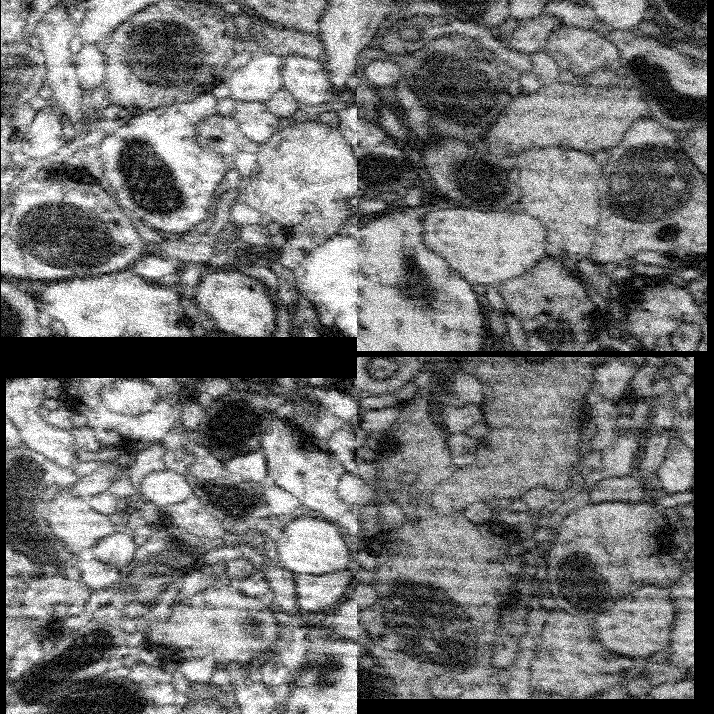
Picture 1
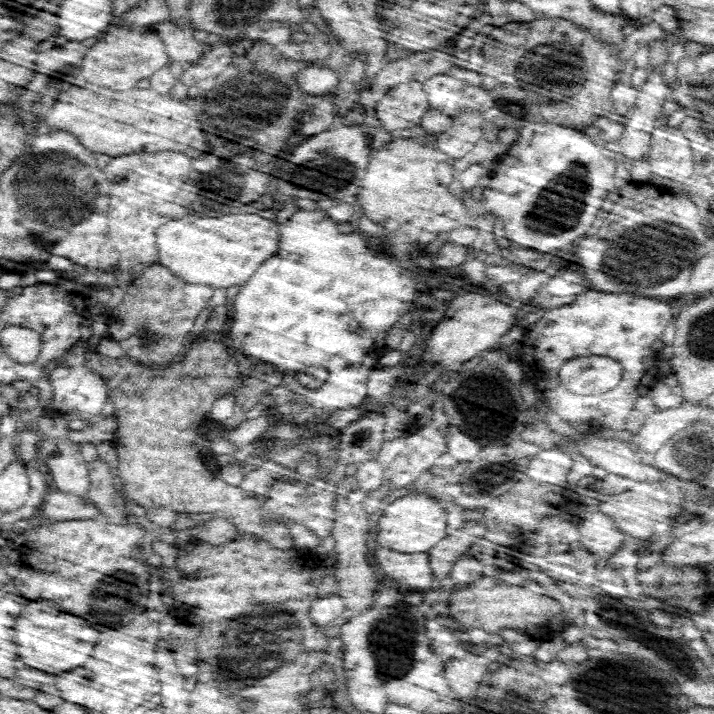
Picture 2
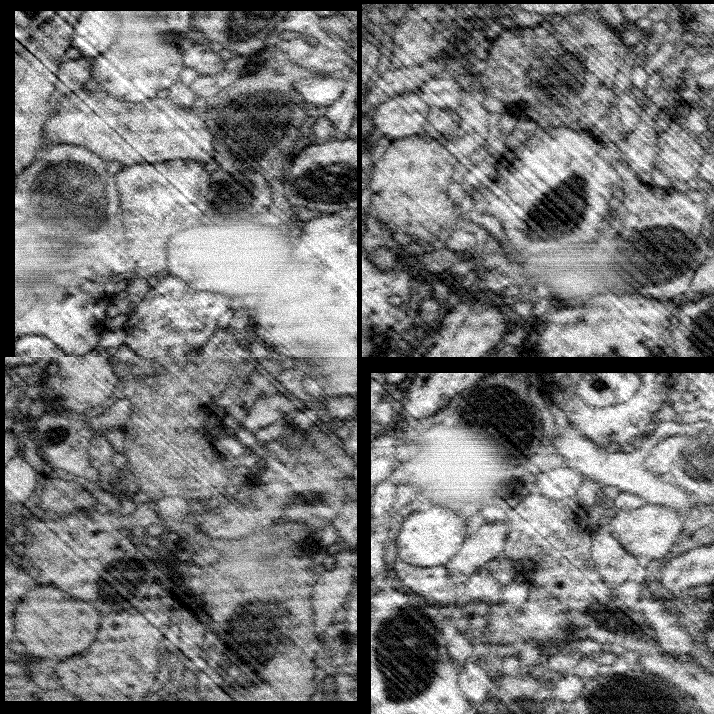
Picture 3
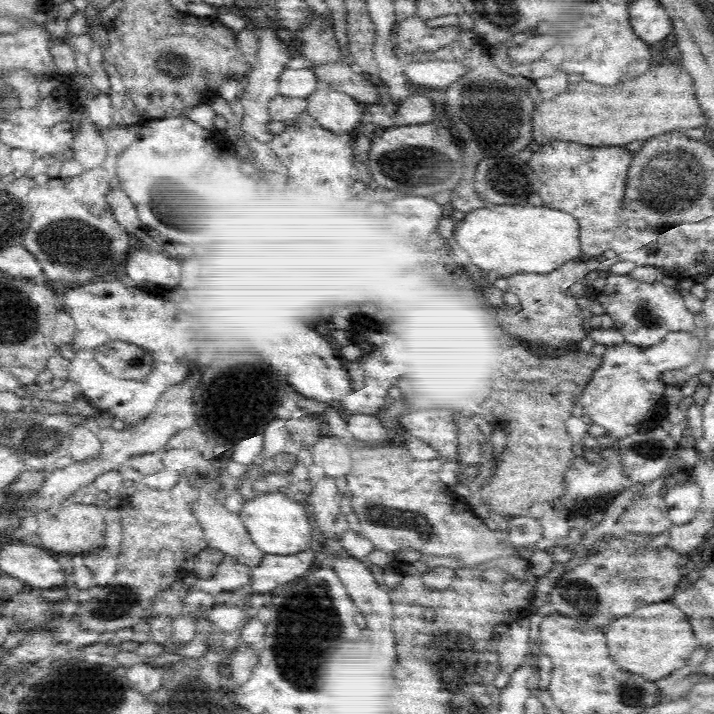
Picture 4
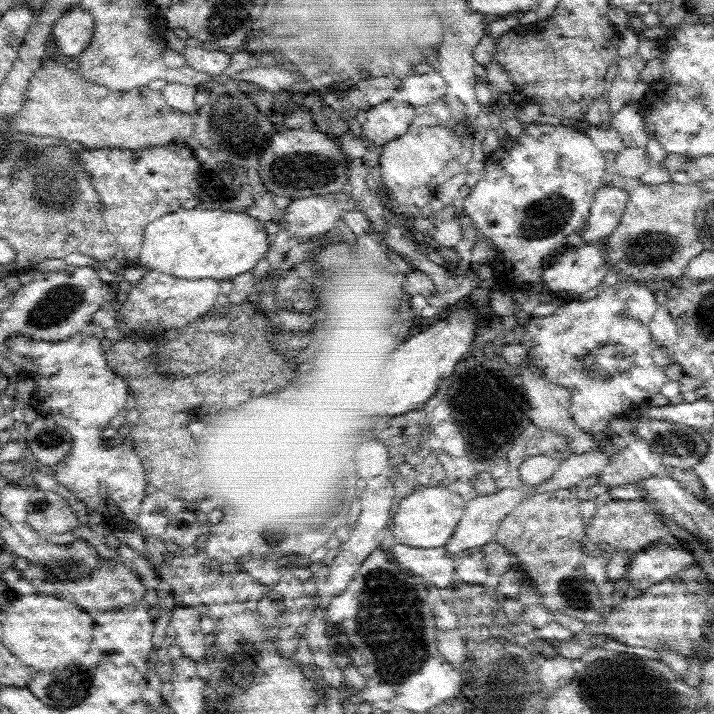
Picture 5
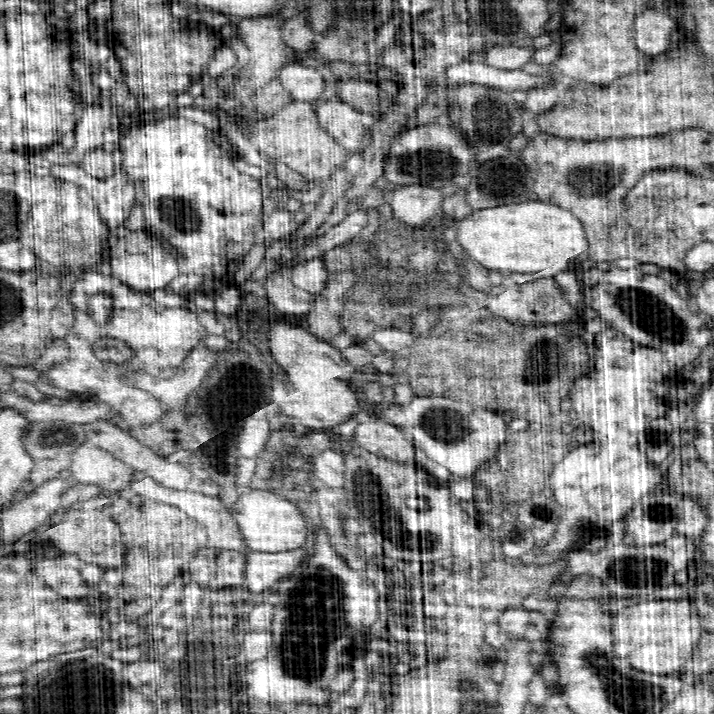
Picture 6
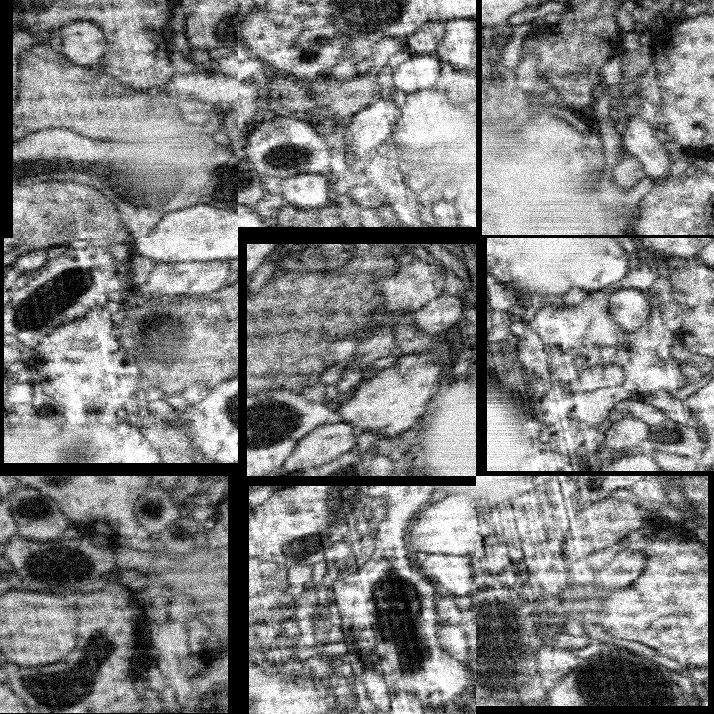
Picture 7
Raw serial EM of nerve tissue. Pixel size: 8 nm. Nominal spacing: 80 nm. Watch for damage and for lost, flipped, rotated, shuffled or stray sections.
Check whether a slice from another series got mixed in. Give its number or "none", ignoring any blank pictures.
none

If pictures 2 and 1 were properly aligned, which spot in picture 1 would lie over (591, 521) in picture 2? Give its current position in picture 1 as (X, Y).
(128, 541)

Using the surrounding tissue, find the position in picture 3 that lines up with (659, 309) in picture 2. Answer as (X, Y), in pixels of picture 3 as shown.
(663, 313)

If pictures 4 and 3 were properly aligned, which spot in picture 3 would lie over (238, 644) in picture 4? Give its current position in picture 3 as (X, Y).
(475, 654)

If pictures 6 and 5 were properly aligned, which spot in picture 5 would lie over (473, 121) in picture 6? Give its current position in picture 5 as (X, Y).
(251, 126)

